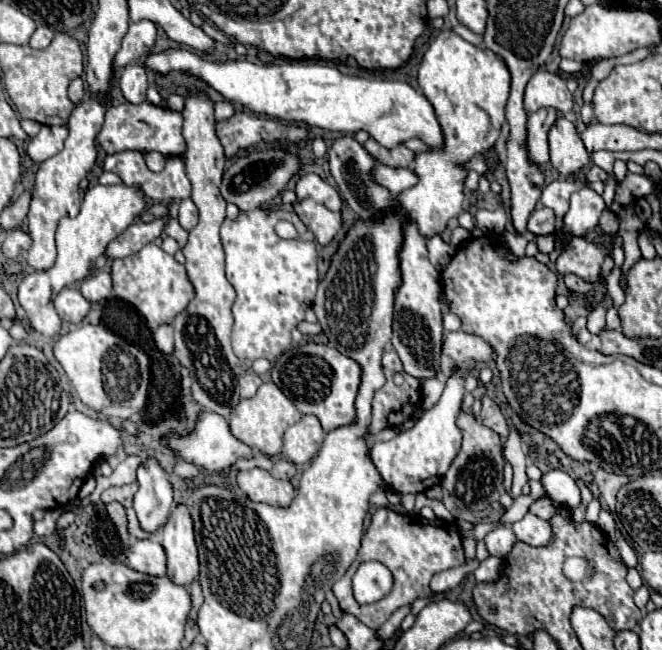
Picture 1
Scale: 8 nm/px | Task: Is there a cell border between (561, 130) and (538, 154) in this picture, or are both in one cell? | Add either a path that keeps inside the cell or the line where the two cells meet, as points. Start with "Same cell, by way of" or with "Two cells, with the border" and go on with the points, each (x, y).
Two cells, with the border (551, 163), (551, 151), (549, 150), (548, 131), (549, 128), (551, 128), (552, 123), (555, 122), (555, 120), (557, 119), (558, 115)

